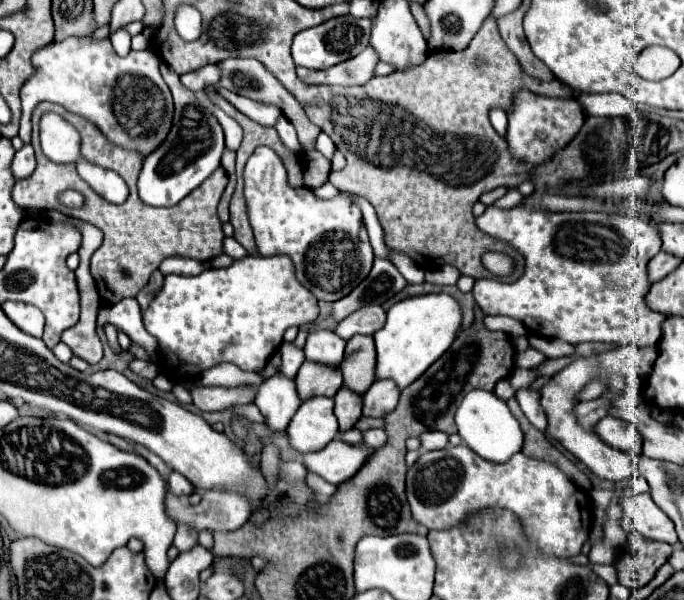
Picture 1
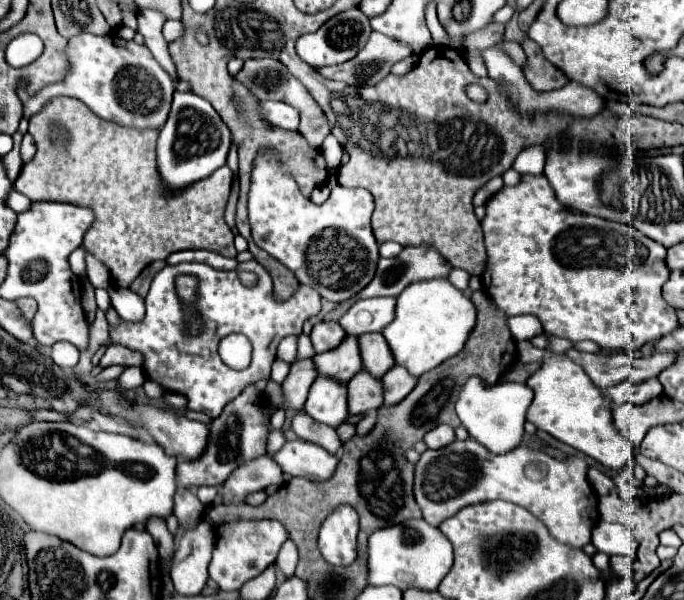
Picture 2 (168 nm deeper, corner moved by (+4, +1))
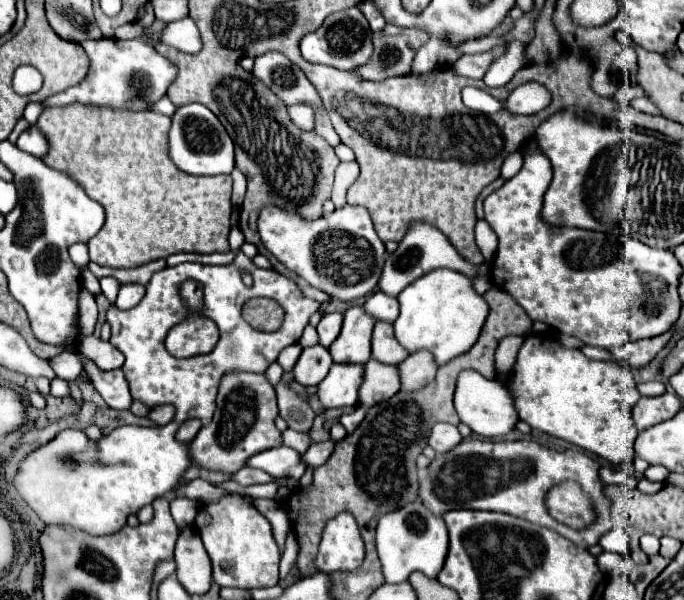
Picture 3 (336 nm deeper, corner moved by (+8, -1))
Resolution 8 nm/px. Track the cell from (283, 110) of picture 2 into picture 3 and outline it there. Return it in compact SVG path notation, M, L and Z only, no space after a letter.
M288 106L290 116L298 128L312 130L314 128L314 108L310 106Z

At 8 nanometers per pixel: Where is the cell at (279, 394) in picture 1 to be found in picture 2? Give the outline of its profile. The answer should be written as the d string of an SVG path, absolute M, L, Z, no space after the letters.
M296 360L290 366L290 372L286 376L286 380L280 384L282 388L282 410L302 410L306 396L308 396L308 388L310 384L316 380L316 370L312 366L312 360Z

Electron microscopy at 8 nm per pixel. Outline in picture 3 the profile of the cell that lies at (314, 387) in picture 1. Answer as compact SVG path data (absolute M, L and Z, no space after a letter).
M364 306L348 308L344 314L342 332L330 346L334 362L366 364L370 360L370 338L374 324L374 316L370 316Z

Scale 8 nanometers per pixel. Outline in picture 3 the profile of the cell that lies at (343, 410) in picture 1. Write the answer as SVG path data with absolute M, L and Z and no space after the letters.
M374 358L366 362L364 382L360 386L360 404L370 408L380 400L388 400L400 390L400 372L394 364L382 364Z

